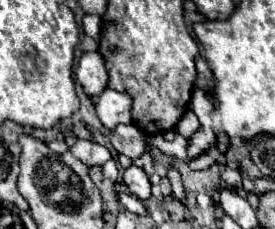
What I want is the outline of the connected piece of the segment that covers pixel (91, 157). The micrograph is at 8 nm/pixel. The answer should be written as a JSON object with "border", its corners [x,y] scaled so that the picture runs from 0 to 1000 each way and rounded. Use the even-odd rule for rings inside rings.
{"border":[[[273,594],[273,629],[258,638],[258,672],[273,690],[287,690],[309,725],[367,725],[396,690],[411,690],[404,664],[382,638],[353,629],[353,620],[331,620],[331,611],[280,603],[280,594]]]}

